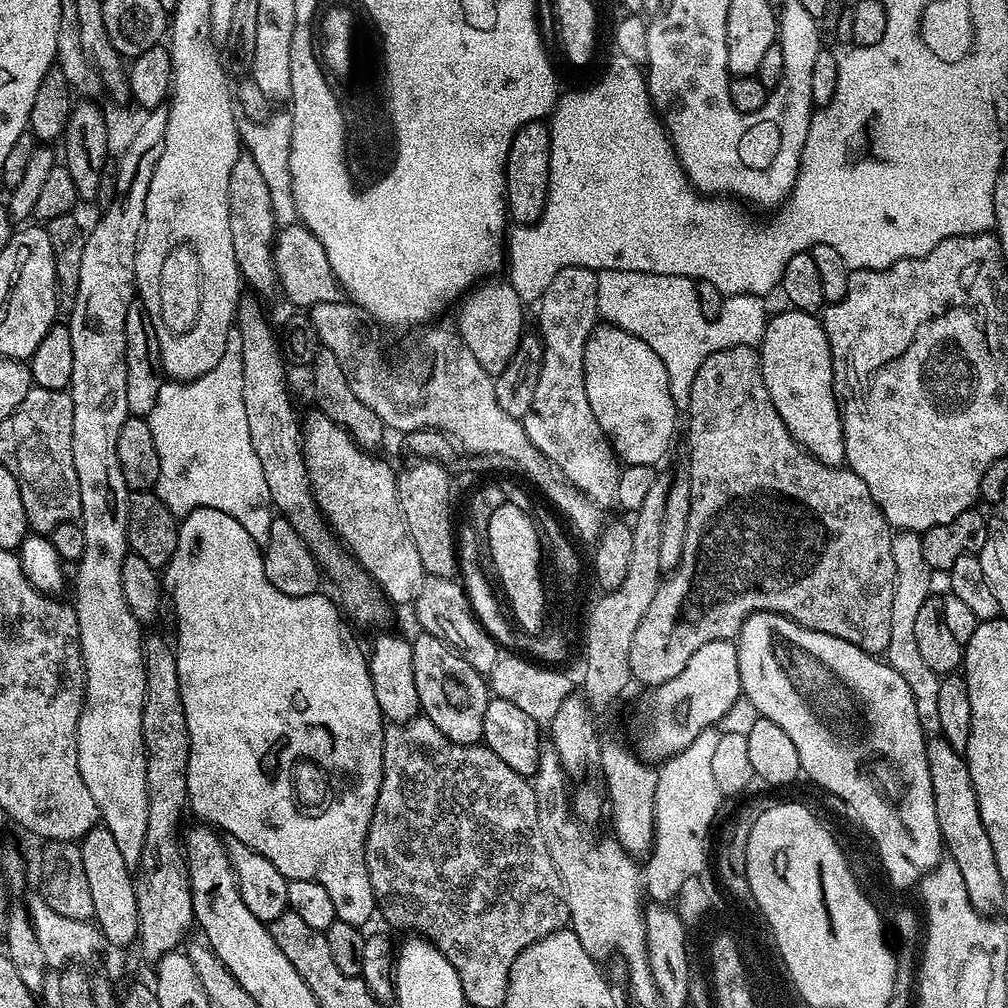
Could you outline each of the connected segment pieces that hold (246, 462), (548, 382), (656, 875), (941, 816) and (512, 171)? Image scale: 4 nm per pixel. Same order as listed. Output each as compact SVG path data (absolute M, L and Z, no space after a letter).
M239 331L228 335L226 354L222 362L197 380L165 382L158 390L158 402L146 417L150 434L154 434L154 446L158 450L158 482L155 493L177 518L188 516L195 508L213 508L230 514L242 522L242 530L254 538L258 545L265 545L270 538L270 522L274 518L274 505L270 498L270 486L266 486L266 474L262 474L262 462L254 454L254 442L250 442L250 426L246 422L246 402L242 402L242 338Z
M564 268L554 274L554 282L540 297L540 329L538 335L544 343L542 370L538 378L538 387L534 390L534 406L523 418L526 438L546 459L548 459L567 483L577 488L582 495L597 504L601 510L608 510L616 504L618 494L618 478L621 461L612 450L612 443L604 435L602 426L598 426L598 418L594 418L594 410L590 410L590 398L586 398L586 378L584 377L584 355L586 342L592 329L598 324L598 282L596 272L591 268Z
M716 728L702 730L702 734L698 734L694 742L690 742L690 746L686 746L686 750L674 754L669 760L659 765L660 777L656 787L653 847L646 862L648 866L646 864L644 868L644 885L647 895L657 901L663 902L670 892L678 894L684 880L692 876L694 872L698 872L704 862L706 826L714 812L716 799L721 796L717 784L714 783L714 749L718 747L720 735Z
M943 738L929 739L925 743L925 752L943 847L947 855L962 870L973 904L985 913L996 914L1004 904L1006 881L998 872L998 862L994 860L994 846L990 846L990 834L986 834L986 826L982 826L982 814L978 810L974 782L970 782L967 759Z
M544 120L530 122L514 134L508 156L504 159L504 198L506 212L513 225L535 224L544 212L544 204L548 200L548 163L551 153L552 137L549 125Z

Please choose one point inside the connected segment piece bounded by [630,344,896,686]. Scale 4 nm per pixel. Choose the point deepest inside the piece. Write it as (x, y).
(771, 529)

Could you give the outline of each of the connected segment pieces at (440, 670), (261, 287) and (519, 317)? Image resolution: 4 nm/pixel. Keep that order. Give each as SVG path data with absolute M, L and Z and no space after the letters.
M421 631L419 635L411 645L414 686L418 686L423 719L434 722L450 742L479 745L484 739L484 719L490 699L489 681L446 642L434 638L429 632Z
M242 154L230 172L230 234L234 238L234 254L243 279L247 287L249 284L257 292L257 297L268 296L278 288L276 267L272 264L272 245L276 242L277 231L276 215L270 206L270 190L266 187L266 178L262 178L254 158Z
M481 282L471 289L459 301L460 313L456 316L455 327L465 346L478 358L478 366L486 370L488 375L495 378L514 358L514 354L520 345L520 339L526 334L524 328L525 301L518 298L514 286L507 282Z

